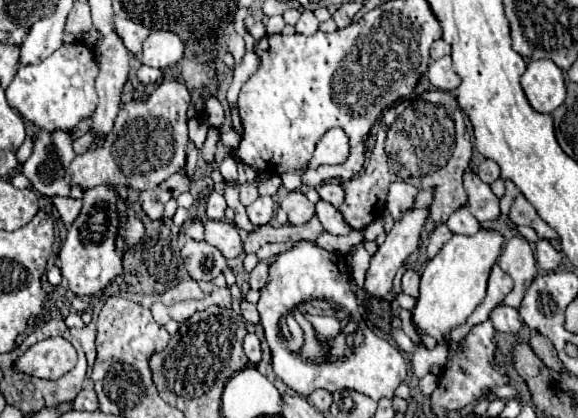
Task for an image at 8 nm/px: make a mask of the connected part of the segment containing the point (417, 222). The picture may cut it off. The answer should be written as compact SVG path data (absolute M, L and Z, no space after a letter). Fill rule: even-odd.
M425 189L425 191L419 191L417 197L415 197L415 203L411 209L407 209L399 221L395 221L393 229L387 233L387 239L383 245L379 245L377 253L371 257L371 265L369 265L369 271L367 271L367 277L365 277L365 291L373 297L385 297L391 287L393 287L393 277L397 273L397 269L405 263L405 259L417 251L419 247L419 241L421 241L421 231L425 229L425 223L429 221L429 209L431 209L431 203L433 203L433 191L431 189Z

